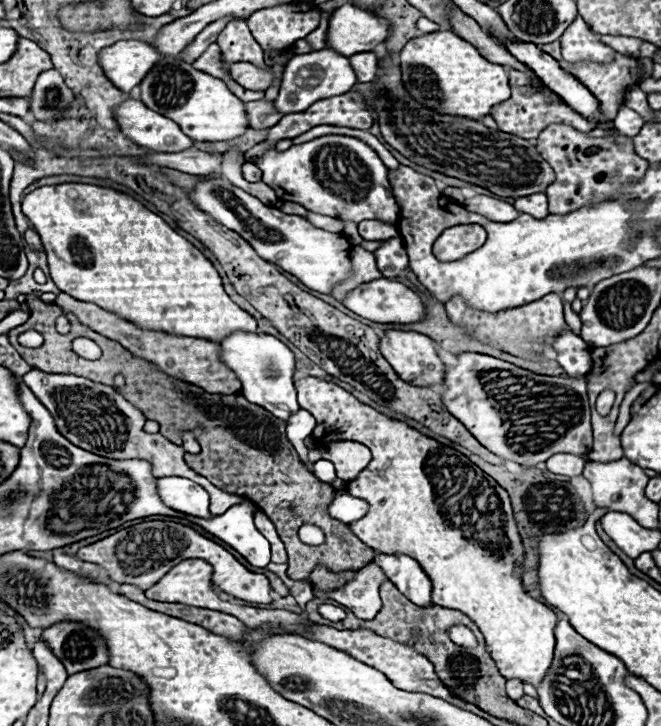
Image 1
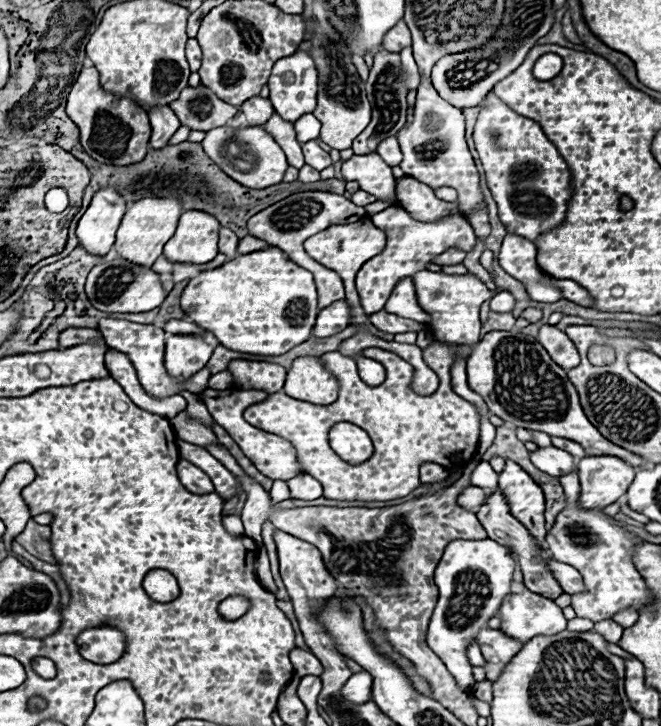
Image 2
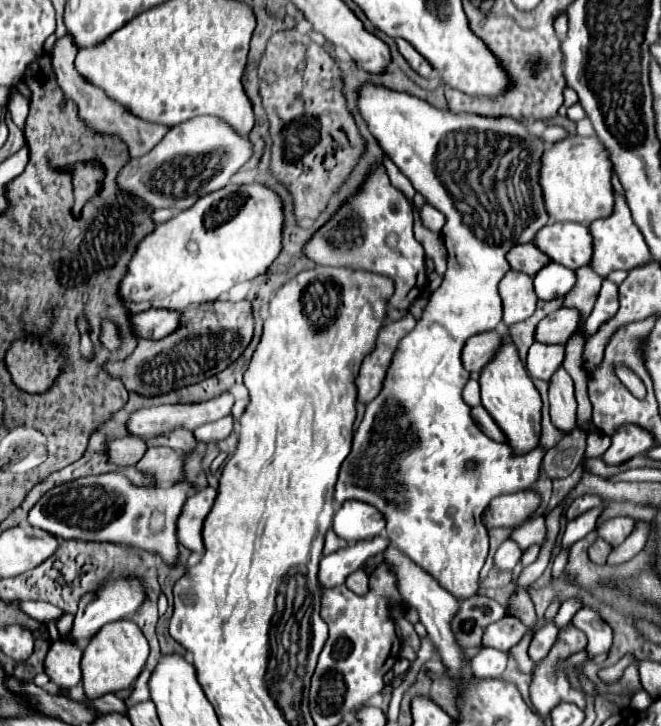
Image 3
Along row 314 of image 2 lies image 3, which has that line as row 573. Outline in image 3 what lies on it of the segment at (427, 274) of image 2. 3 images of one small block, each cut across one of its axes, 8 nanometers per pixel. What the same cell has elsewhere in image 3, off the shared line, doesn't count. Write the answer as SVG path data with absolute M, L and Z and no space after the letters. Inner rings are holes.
M366 84L360 90L360 102L358 102L360 114L364 116L364 120L368 122L370 132L376 136L376 140L380 142L380 146L384 148L386 156L400 168L400 172L412 182L414 190L420 192L428 204L432 204L436 210L440 210L446 216L446 224L442 226L442 240L448 252L448 268L444 274L444 282L440 284L440 288L436 292L432 292L428 306L424 308L424 316L422 320L416 324L416 328L400 342L398 352L392 360L392 366L388 370L384 388L380 392L380 396L376 400L372 400L366 406L366 414L362 424L358 426L356 434L354 434L354 444L352 444L352 452L350 456L344 460L342 468L340 468L340 476L336 482L336 506L342 506L346 500L362 500L368 502L372 506L376 506L382 514L386 514L388 526L394 528L394 540L392 544L402 550L406 556L410 556L418 566L422 566L428 574L432 574L442 588L446 588L450 594L458 596L460 600L470 598L478 592L478 574L480 568L484 566L484 560L488 556L488 534L486 534L486 526L482 526L482 514L486 510L486 506L490 504L492 498L500 496L500 494L510 494L510 492L520 492L526 490L532 482L536 482L538 478L538 470L540 470L540 462L544 458L544 448L536 446L534 450L530 450L526 456L514 456L512 448L504 442L494 442L490 440L472 420L470 416L470 406L462 400L462 388L466 386L470 374L464 370L462 366L462 348L466 344L466 340L474 334L486 332L486 330L494 330L500 322L502 322L502 300L498 294L498 282L504 278L504 274L510 270L510 264L506 262L506 252L518 244L518 242L530 242L534 240L534 234L538 234L538 230L542 226L548 224L548 212L544 206L544 198L542 198L542 190L540 190L540 182L538 182L538 174L540 174L540 158L546 150L546 144L542 142L542 138L534 136L528 132L526 124L514 118L486 118L480 114L466 114L466 112L452 112L452 110L438 110L434 106L430 106L428 102L410 96L410 94L402 94L402 92L392 92L386 90L382 86L374 86L374 84ZM412 442L412 444L410 444ZM468 462L474 462L472 468L468 468ZM388 478L394 480L392 484L392 498L384 498L384 486L390 486ZM380 482L380 484L376 484Z

